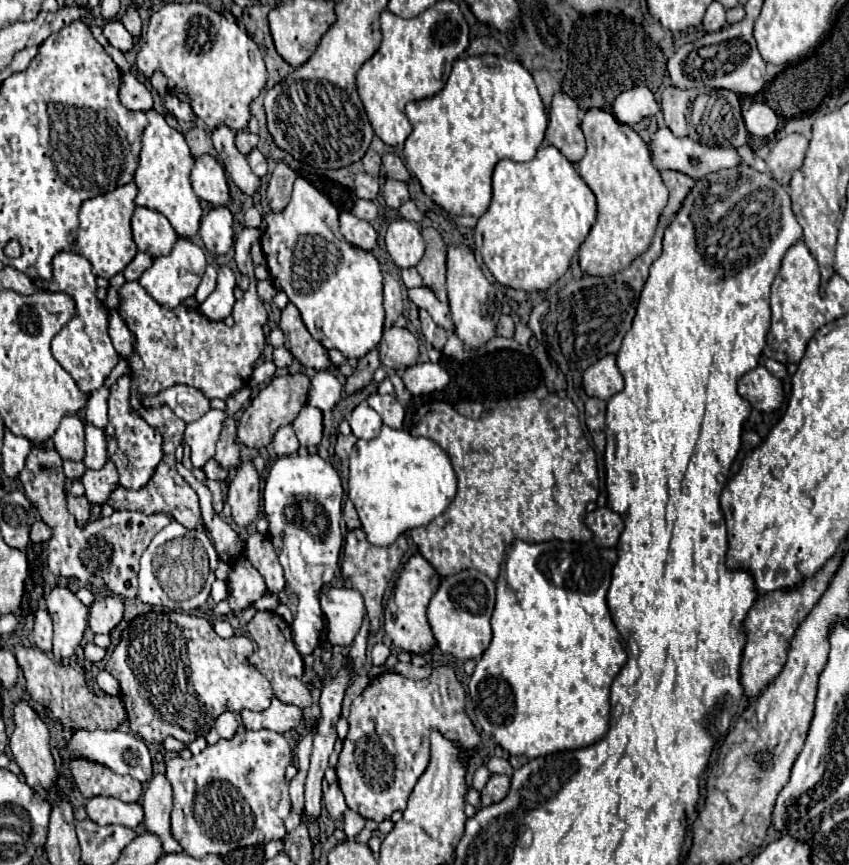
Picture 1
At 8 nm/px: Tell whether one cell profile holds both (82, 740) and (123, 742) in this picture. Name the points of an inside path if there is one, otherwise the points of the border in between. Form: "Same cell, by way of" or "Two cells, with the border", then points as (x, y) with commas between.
Same cell, by way of (103, 744)

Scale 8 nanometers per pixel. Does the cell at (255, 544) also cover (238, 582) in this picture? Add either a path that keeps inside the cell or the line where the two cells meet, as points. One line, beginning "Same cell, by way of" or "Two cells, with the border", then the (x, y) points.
Two cells, with the border (245, 558), (248, 561), (250, 561), (250, 563), (260, 572), (260, 575), (262, 575), (262, 577), (264, 578), (264, 581), (266, 582), (267, 592)

